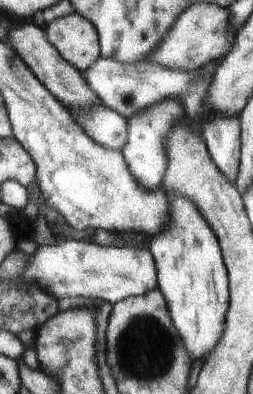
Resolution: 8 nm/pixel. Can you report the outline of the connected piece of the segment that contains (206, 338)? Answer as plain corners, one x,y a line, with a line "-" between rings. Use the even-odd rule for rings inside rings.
166,193
171,203
171,223
164,232
152,236
149,248
159,272
158,288
164,297
168,297
171,320
179,330
192,363
195,360
206,361
225,331
231,299
230,277
219,238
204,221
203,214
193,202

